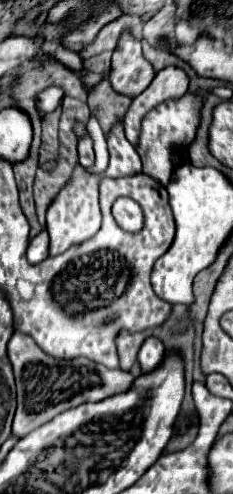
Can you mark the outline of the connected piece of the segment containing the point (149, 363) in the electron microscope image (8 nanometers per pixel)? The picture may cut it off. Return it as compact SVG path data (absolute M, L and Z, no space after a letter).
M150 337L148 341L144 341L140 353L138 353L138 363L140 363L140 373L150 373L152 369L156 369L160 365L160 361L164 361L166 349L162 345L162 341Z

